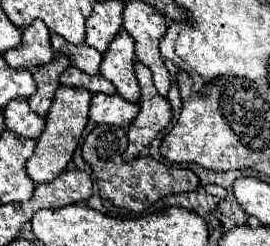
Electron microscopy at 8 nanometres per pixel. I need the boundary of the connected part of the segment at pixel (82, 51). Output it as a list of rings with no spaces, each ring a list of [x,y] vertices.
[[[54,34],[52,36],[52,46],[58,54],[64,54],[70,58],[70,62],[74,66],[78,66],[82,72],[86,74],[98,74],[98,66],[102,62],[102,54],[98,54],[94,48],[90,48],[88,44],[82,46],[72,46],[68,44],[62,36]]]

